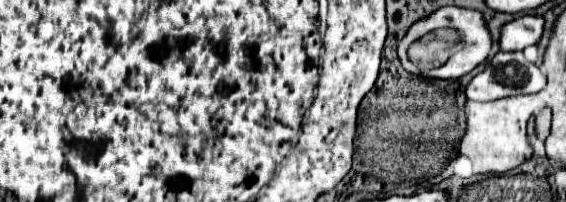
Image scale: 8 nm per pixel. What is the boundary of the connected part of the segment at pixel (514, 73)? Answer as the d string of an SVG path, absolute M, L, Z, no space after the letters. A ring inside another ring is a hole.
M497 52L493 56L493 64L485 66L465 88L465 94L469 100L477 102L487 102L487 100L497 100L505 96L515 96L515 94L535 94L545 86L545 74L531 62L525 60L521 52Z

